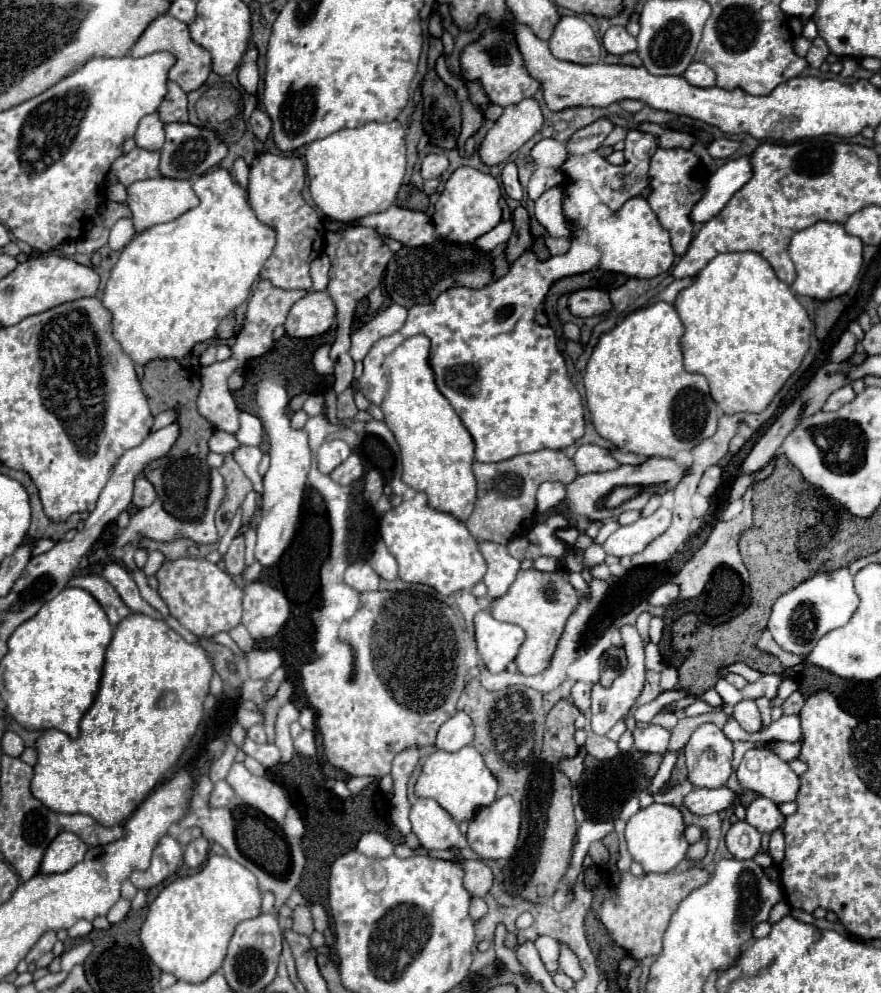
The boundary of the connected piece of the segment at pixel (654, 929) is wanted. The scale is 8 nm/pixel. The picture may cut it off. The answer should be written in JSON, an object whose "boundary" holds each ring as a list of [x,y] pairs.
{"boundary":[[[688,868],[686,872],[668,872],[668,874],[646,874],[644,878],[636,878],[632,874],[620,874],[620,882],[616,886],[616,896],[608,898],[602,904],[600,920],[614,936],[614,942],[622,946],[634,960],[642,960],[646,956],[658,956],[662,952],[662,936],[668,928],[676,906],[692,892],[696,886],[704,886],[710,874],[702,868]]]}

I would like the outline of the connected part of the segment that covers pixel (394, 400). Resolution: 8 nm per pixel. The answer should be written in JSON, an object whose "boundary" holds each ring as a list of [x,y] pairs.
{"boundary":[[[426,336],[406,338],[388,358],[388,394],[382,402],[384,422],[394,432],[402,452],[402,480],[416,492],[426,492],[428,506],[466,522],[476,504],[476,478],[472,474],[474,438],[460,416],[434,384],[428,364],[430,340]]]}

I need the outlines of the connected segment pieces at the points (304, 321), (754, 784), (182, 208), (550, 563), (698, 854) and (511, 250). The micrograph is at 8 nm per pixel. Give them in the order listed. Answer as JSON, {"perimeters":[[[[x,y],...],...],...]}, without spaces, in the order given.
{"perimeters":[[[[310,292],[298,300],[284,322],[286,334],[294,338],[312,338],[334,326],[336,306],[326,292]]],[[[752,748],[744,754],[738,770],[738,782],[744,790],[754,790],[776,804],[796,800],[800,776],[766,748]]],[[[154,178],[154,180],[140,180],[128,186],[128,206],[132,210],[132,220],[136,226],[136,232],[142,232],[150,226],[156,226],[160,222],[170,222],[178,218],[180,214],[192,210],[192,206],[198,206],[200,198],[196,198],[192,190],[192,180],[176,180],[176,178]]],[[[542,556],[542,558],[536,558],[536,560],[534,560],[534,568],[540,570],[540,572],[556,572],[558,564],[556,564],[556,558]]],[[[706,830],[702,832],[702,840],[694,842],[690,848],[688,848],[688,854],[686,854],[686,860],[702,860],[706,856],[706,850],[708,850],[708,834]]],[[[518,206],[514,210],[514,234],[508,240],[508,246],[504,250],[504,256],[508,260],[508,264],[516,262],[516,258],[520,258],[520,254],[524,254],[526,250],[532,248],[532,232],[530,232],[530,214],[524,206]]]]}

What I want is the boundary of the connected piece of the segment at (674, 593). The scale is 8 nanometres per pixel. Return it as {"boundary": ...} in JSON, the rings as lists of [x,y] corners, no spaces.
{"boundary":[[[666,582],[666,584],[658,586],[658,588],[650,594],[648,602],[650,602],[652,606],[668,606],[668,604],[672,604],[672,602],[678,598],[678,594],[680,594],[680,586],[678,586],[676,582]]]}

